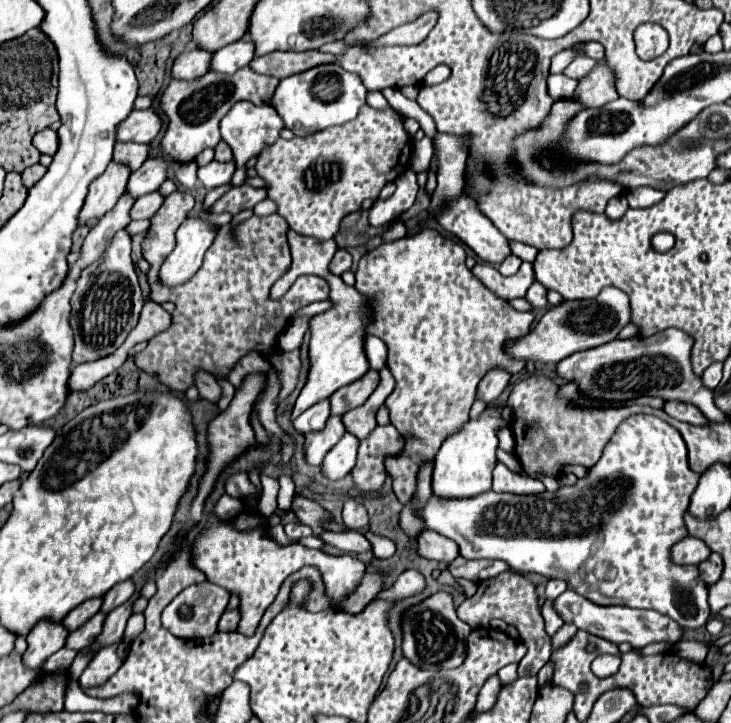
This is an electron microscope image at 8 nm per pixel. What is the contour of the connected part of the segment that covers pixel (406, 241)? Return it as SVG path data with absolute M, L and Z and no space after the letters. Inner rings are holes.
M421 228L415 234L407 234L401 240L381 244L367 252L359 260L355 278L355 290L369 300L367 332L385 342L389 352L387 368L395 378L395 390L385 404L393 426L405 436L405 450L397 458L389 458L387 468L393 476L393 492L401 504L407 504L415 492L419 466L433 458L433 446L441 446L445 436L461 430L465 420L469 420L469 410L475 402L475 390L481 378L493 368L501 368L509 374L517 374L525 368L525 362L509 360L509 356L505 356L503 342L529 332L533 314L519 312L511 308L507 300L489 292L465 266L463 246L441 236L433 228Z

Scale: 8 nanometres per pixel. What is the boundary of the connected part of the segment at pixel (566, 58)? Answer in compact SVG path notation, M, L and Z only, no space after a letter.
M563 50L563 52L555 54L551 59L550 73L561 74L561 72L569 66L569 62L573 60L573 56L575 56L575 52L573 52L573 50Z

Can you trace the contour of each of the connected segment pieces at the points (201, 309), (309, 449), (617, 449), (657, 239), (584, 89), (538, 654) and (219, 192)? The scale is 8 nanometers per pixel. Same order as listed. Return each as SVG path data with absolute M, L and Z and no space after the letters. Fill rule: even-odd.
M175 190L151 218L151 226L143 240L143 256L151 264L147 274L151 284L151 300L175 302L177 310L173 312L173 326L159 336L153 336L147 348L135 354L135 362L145 372L159 376L159 380L169 388L185 392L193 384L193 374L199 368L211 374L217 372L227 376L231 366L237 364L241 356L245 356L249 350L259 350L281 370L283 390L279 400L283 400L295 388L301 362L299 350L281 352L277 338L293 312L309 302L327 300L329 286L317 276L301 276L281 300L269 300L269 288L291 266L291 248L287 244L289 224L279 214L265 218L251 216L235 228L231 224L221 226L221 232L205 253L203 266L191 280L173 288L159 284L157 272L163 260L175 248L175 230L194 206L195 199L189 192L181 194ZM231 230L235 230L235 238L229 236Z
M331 416L329 424L325 426L325 430L321 432L311 432L309 436L305 436L305 460L309 466L319 466L323 456L341 440L341 436L345 434L345 428L341 424L339 416Z
M637 414L637 416L629 416L613 434L613 438L607 442L601 460L589 468L585 478L579 478L573 486L559 486L557 492L541 492L541 494L531 494L531 496L517 496L517 494L497 494L497 492L485 492L481 496L475 496L473 500L437 500L435 496L429 498L429 504L421 510L421 518L425 520L425 528L435 530L451 540L455 540L459 544L459 552L463 558L497 558L507 562L513 570L521 570L521 572L537 572L543 574L545 578L553 578L553 580L563 580L567 582L567 588L585 596L587 600L601 604L601 606L611 606L611 604L619 604L619 606L629 606L629 608L651 608L659 614L669 616L671 620L675 620L683 630L697 630L701 626L705 626L705 622L711 616L709 604L707 604L707 586L703 584L703 580L699 580L699 572L697 568L681 568L677 564L673 564L669 560L669 550L673 542L679 542L681 538L687 536L687 528L685 528L685 510L689 506L689 498L693 494L693 490L697 488L701 474L693 472L687 460L687 446L683 436L679 434L679 430L675 430L671 424L667 424L665 420L657 418L657 416L647 416L647 414Z
M661 232L661 234L655 234L653 236L653 248L657 250L657 252L667 252L667 250L671 250L673 248L673 234L669 234L669 232Z
M603 58L587 76L583 76L583 82L577 84L575 100L587 106L605 106L615 98L619 98L619 94L613 86L613 70L607 66L607 60Z
M503 572L495 578L481 582L477 592L457 608L457 616L461 616L461 620L467 622L471 628L485 628L485 626L489 626L489 620L493 620L493 618L499 618L507 624L517 626L517 630L521 634L521 642L527 646L527 654L519 662L519 676L535 676L539 672L539 668L551 656L551 638L543 630L543 616L537 608L535 586L521 574Z
M230 184L228 185L223 185L217 188L214 188L210 190L203 202L203 210L207 210L209 207L211 207L229 188L231 187Z

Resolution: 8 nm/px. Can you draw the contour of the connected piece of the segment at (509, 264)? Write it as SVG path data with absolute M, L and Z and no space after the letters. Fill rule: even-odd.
M509 254L503 262L501 262L501 274L503 276L513 276L519 270L519 258L515 254Z

